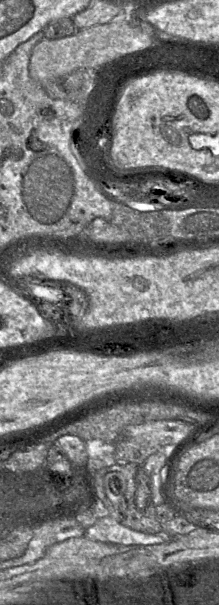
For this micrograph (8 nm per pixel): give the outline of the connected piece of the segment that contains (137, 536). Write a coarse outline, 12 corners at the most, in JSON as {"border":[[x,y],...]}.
{"border":[[112,517],[98,519],[84,537],[110,544],[149,546],[172,537],[124,526]]}

